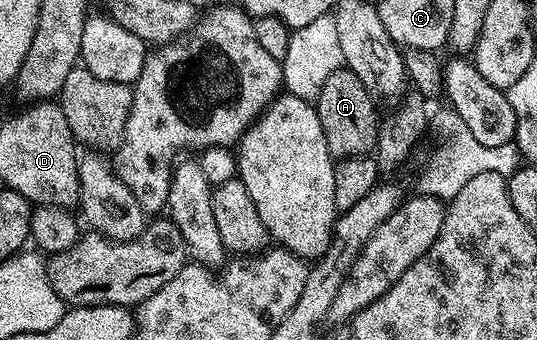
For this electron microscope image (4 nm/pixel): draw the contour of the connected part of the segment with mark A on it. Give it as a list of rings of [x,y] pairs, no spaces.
[[[339,69],[325,80],[314,108],[319,114],[321,128],[325,132],[325,144],[332,159],[362,158],[376,149],[381,114],[375,111],[375,102],[376,99],[365,88],[365,84],[357,80],[352,70]]]

